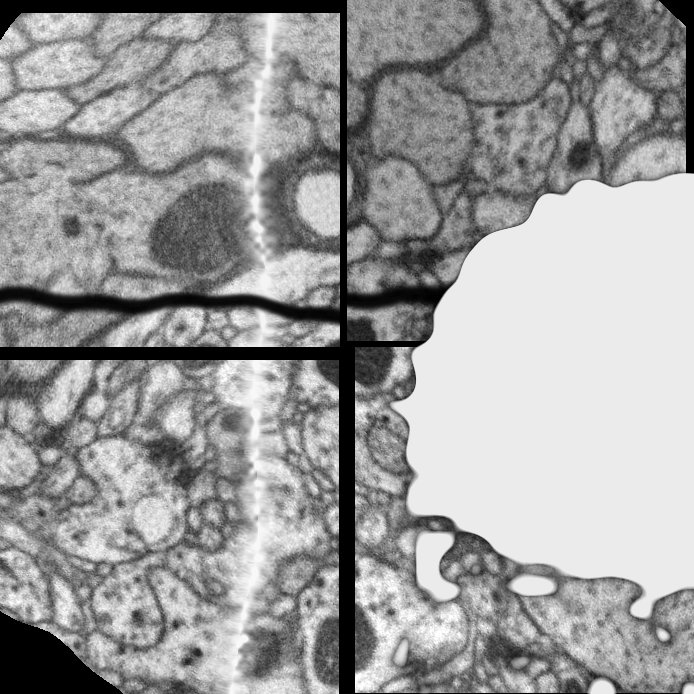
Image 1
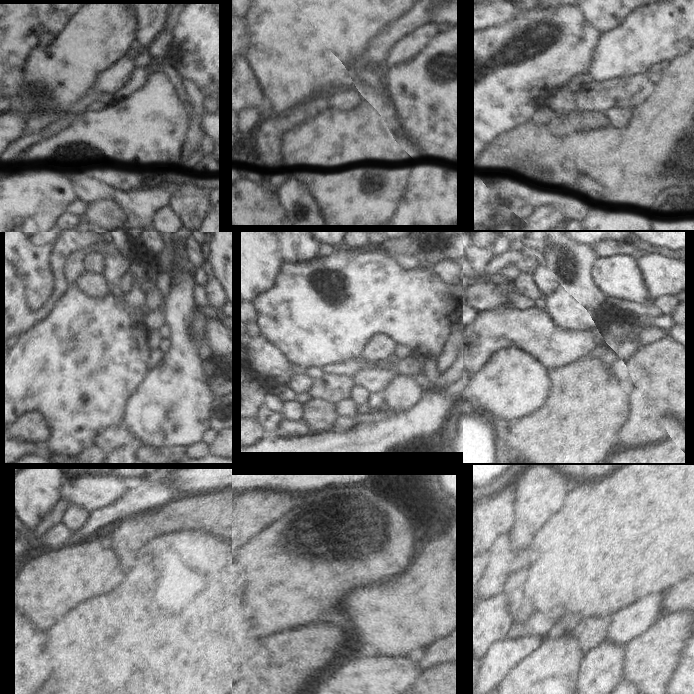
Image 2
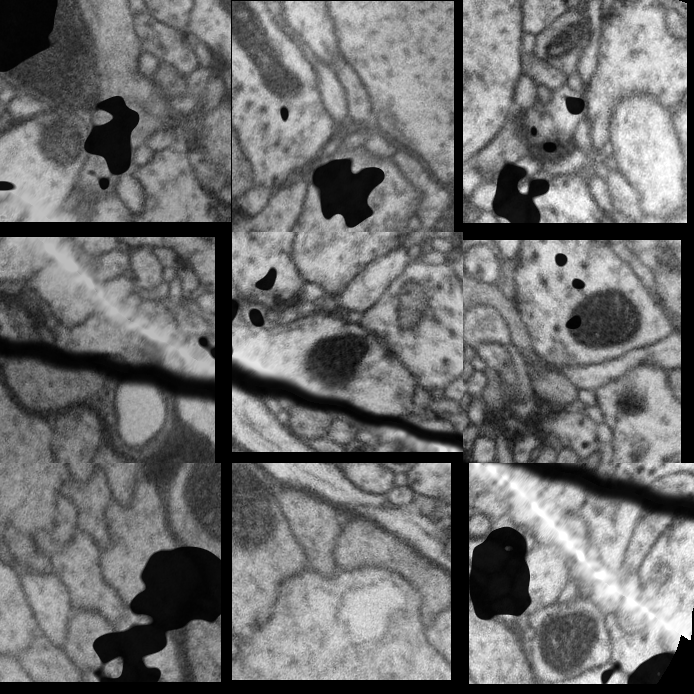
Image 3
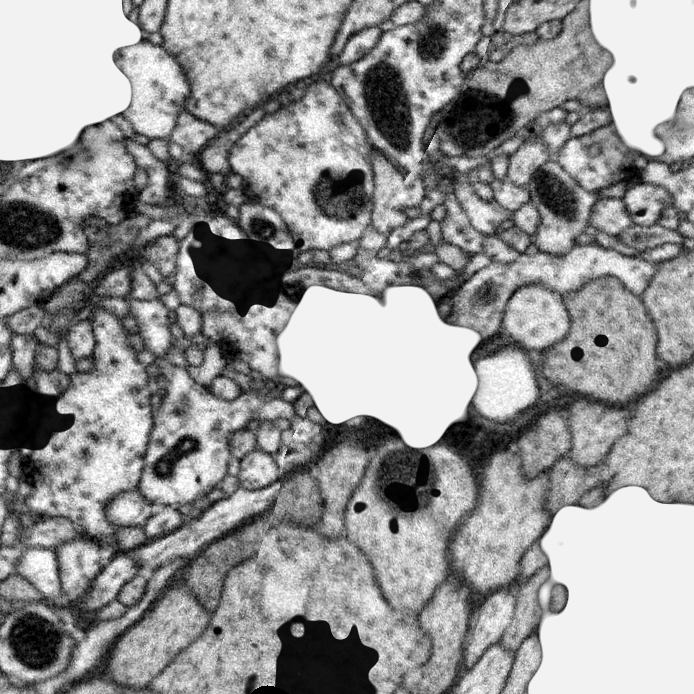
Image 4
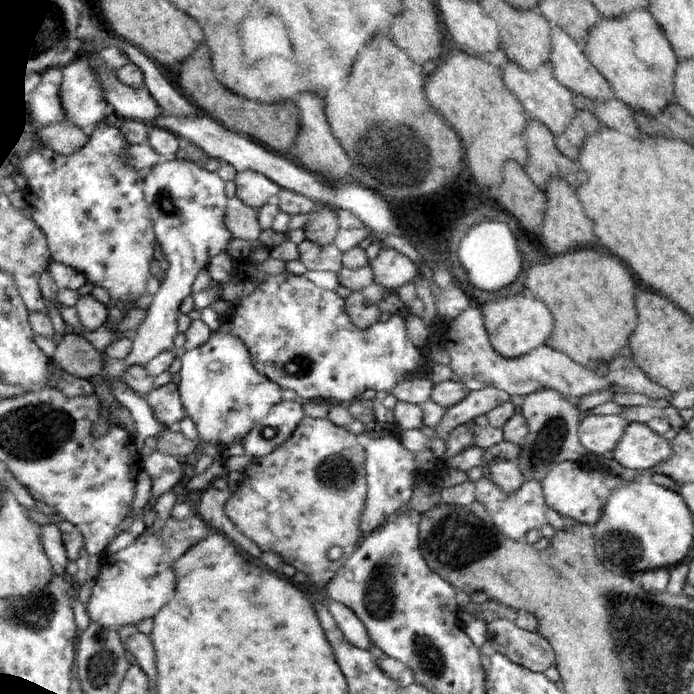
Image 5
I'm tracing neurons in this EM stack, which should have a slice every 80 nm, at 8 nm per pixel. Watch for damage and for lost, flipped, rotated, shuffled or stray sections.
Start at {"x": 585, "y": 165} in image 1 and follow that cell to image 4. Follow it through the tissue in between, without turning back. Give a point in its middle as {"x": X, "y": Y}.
{"x": 613, "y": 217}

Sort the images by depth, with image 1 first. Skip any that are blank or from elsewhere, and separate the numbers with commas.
1, 3, 2, 5, 4

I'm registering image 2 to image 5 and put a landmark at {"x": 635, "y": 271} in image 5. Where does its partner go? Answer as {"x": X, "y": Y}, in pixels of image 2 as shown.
{"x": 611, "y": 457}

